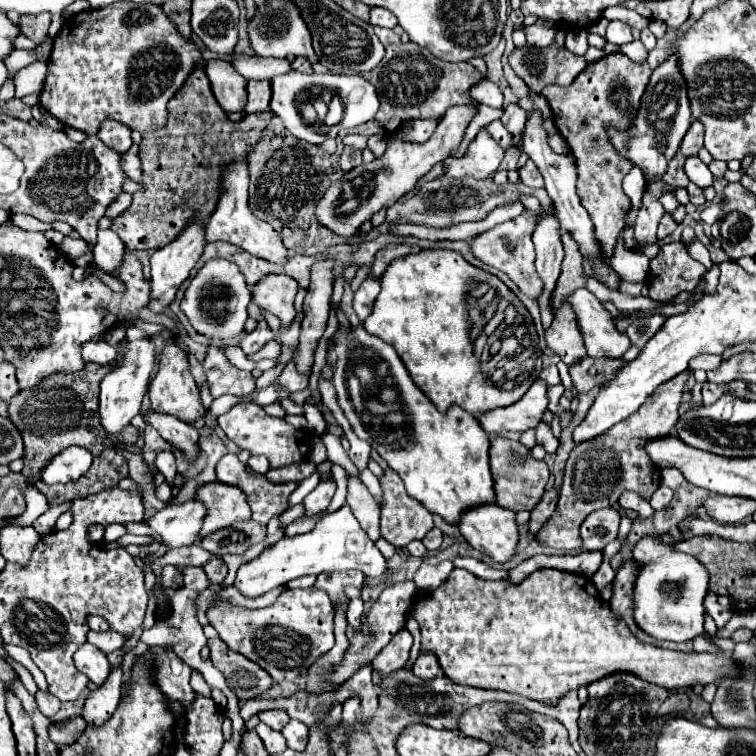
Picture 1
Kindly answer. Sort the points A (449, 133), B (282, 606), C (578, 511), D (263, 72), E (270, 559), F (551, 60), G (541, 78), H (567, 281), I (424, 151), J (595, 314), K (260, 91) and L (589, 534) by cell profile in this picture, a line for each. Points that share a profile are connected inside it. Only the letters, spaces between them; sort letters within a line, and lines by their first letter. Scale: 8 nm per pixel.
A I
B
C
D
E
F G
H
J
K
L

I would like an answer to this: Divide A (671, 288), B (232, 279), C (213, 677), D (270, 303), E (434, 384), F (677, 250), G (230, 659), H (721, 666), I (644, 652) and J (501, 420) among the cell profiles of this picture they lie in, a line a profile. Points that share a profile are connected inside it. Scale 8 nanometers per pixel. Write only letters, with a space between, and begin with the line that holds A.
A F
B
C
D
E
G
H I
J

